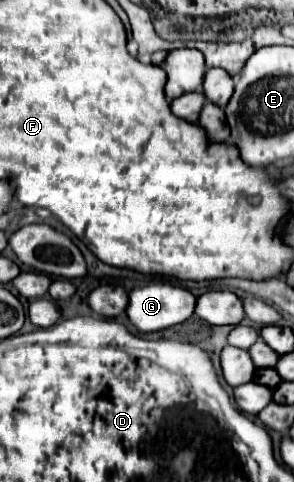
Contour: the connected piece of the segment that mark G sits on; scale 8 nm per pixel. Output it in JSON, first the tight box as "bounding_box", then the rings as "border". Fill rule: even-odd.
{"bounding_box":[126,282,196,332],"border":[[[154,282],[154,284],[130,290],[126,316],[130,324],[136,326],[140,332],[158,332],[158,330],[164,330],[188,320],[194,312],[194,304],[196,304],[196,298],[188,290],[166,284],[166,282]]]}

